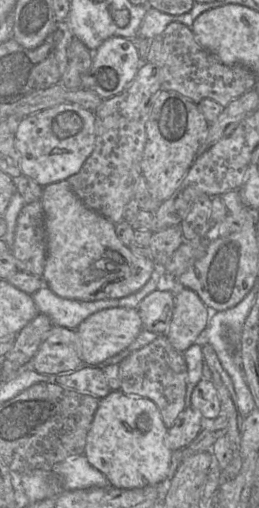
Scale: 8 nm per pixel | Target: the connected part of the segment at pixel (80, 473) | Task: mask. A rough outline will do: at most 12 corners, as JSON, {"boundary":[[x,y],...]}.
{"boundary":[[84,454],[50,471],[64,490],[103,488],[107,477]]}

